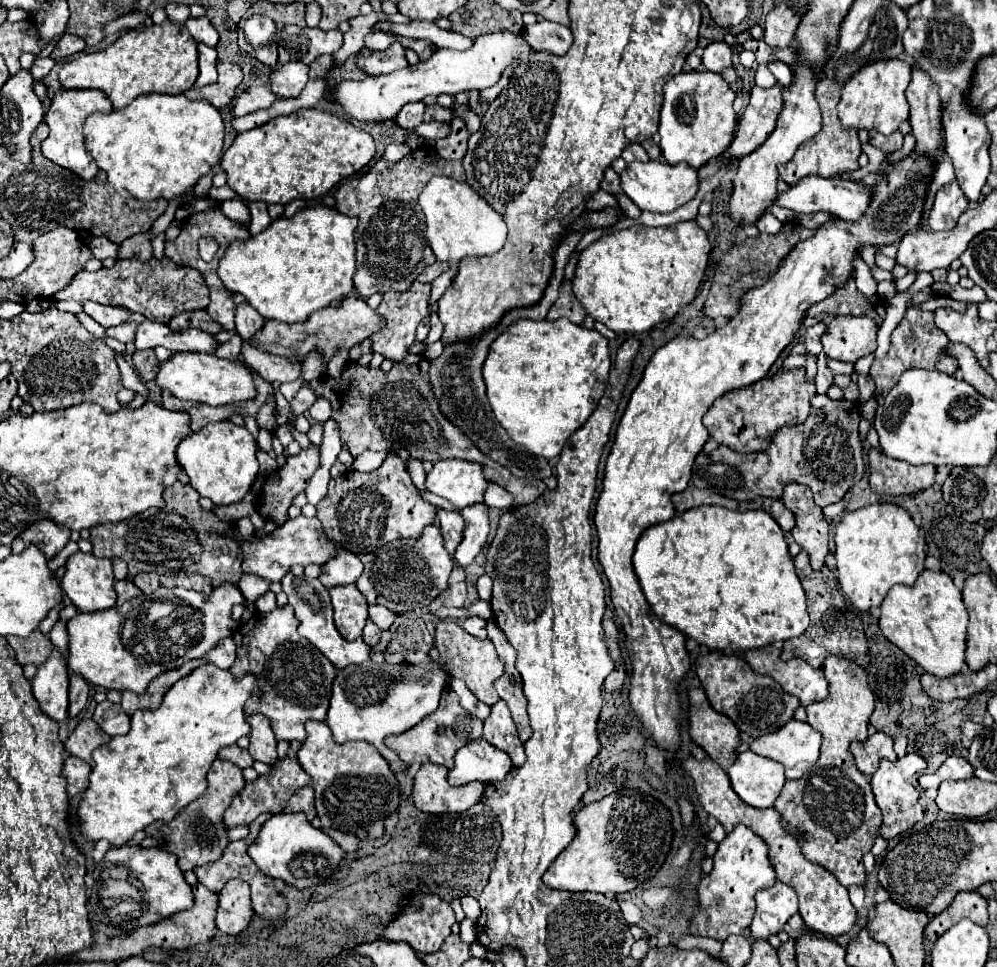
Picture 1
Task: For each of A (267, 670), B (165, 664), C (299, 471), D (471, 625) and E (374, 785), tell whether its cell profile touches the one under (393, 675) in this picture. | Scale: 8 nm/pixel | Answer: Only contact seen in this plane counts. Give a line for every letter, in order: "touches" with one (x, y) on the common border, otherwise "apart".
A: touches (330, 695)
B: apart
C: apart
D: apart
E: touches (354, 741)

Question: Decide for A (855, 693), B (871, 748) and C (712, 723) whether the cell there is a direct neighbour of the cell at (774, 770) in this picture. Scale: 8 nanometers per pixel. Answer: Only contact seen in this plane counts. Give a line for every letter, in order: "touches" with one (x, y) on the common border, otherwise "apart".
A: touches (779, 794)
B: apart
C: touches (732, 763)

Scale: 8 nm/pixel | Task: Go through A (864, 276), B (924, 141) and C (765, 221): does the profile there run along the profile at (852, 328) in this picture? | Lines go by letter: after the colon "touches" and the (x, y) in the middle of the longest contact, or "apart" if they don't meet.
A: apart
B: apart
C: apart

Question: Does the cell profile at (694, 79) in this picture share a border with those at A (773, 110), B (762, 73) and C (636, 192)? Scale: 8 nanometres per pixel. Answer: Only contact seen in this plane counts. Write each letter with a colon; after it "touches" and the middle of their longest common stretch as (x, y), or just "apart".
A: touches (730, 143)
B: apart
C: touches (680, 162)

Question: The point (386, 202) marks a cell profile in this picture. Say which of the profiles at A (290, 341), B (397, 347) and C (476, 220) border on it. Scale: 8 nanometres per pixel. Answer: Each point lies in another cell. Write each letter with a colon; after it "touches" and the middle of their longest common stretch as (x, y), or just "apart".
A: touches (359, 296)
B: touches (398, 291)
C: touches (423, 214)

